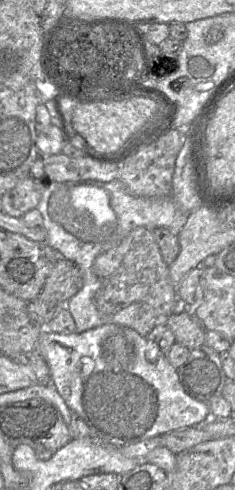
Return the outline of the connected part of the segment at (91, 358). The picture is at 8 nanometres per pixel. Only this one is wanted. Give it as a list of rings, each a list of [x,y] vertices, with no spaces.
[[[110,322],[82,333],[72,334],[59,334],[44,328],[39,337],[38,349],[49,367],[51,384],[56,388],[58,394],[64,400],[67,407],[76,412],[86,422],[93,434],[93,440],[95,442],[122,447],[156,436],[162,436],[180,428],[201,426],[211,417],[208,402],[202,402],[192,398],[185,391],[180,382],[177,374],[177,368],[170,364],[165,354],[160,352],[159,347],[155,343],[149,341],[146,337],[141,336],[132,328]]]

